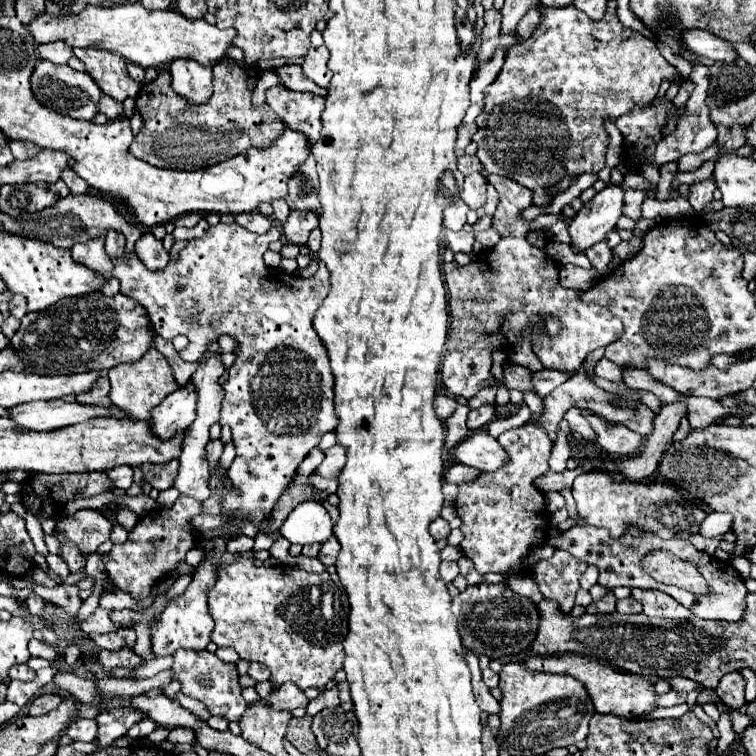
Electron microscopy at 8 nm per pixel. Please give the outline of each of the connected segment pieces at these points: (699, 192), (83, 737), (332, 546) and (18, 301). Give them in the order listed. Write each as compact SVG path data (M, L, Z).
M706 179L706 181L700 181L700 183L694 183L692 189L690 189L690 205L694 209L694 215L700 215L702 209L712 201L712 191L716 189L714 181L712 179Z
M78 719L68 727L68 737L74 741L90 743L96 739L96 721L94 719Z
M332 535L332 537L328 539L328 543L322 545L322 551L320 551L318 559L320 559L324 565L334 565L336 559L338 559L338 553L340 553L340 543L338 543L338 539Z
M14 295L12 301L10 301L10 313L12 313L16 319L22 319L22 317L26 315L26 297Z

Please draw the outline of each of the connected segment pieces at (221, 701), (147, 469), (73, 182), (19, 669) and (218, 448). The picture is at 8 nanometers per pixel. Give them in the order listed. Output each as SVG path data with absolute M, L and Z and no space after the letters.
M178 649L178 653L172 655L174 665L172 665L172 679L180 681L182 693L194 699L200 699L204 705L208 705L212 715L226 717L228 721L240 721L242 715L246 713L246 701L242 699L242 687L238 683L238 669L236 663L224 663L220 661L214 653L202 649Z
M170 461L164 465L154 465L154 463L146 463L142 465L144 471L144 479L158 491L168 489L174 485L174 479L178 475L178 461Z
M66 169L64 173L62 173L62 181L68 185L68 189L70 189L70 193L72 195L84 195L84 193L88 193L88 183L84 183L84 179L80 179L72 169Z
M16 665L10 669L10 677L12 679L20 679L20 681L34 681L36 679L36 671L30 669L28 665Z
M220 439L210 441L210 443L206 445L206 457L208 457L210 467L214 467L214 465L218 463L218 459L220 459L220 455L222 455L222 449L224 449L224 445L222 445Z

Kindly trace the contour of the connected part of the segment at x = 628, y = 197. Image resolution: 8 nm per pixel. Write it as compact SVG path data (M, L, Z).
M628 189L624 192L624 207L623 214L628 215L630 219L638 221L640 219L640 207L642 207L642 201L646 197L652 195L652 189L644 189L644 191L636 191L636 189Z

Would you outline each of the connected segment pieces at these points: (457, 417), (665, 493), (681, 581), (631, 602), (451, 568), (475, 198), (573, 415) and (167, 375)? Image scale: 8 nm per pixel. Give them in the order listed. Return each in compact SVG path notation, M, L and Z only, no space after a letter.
M458 405L456 411L452 413L452 417L446 419L446 429L448 429L446 443L444 443L444 459L446 459L446 461L452 461L450 455L448 455L450 449L456 447L456 445L458 445L458 443L468 435L468 427L466 427L468 411L470 411L468 405Z
M586 471L580 477L576 477L572 485L572 495L576 499L580 519L584 519L586 525L606 529L610 537L620 537L624 535L624 529L628 529L628 525L636 525L638 529L652 531L662 539L688 539L690 533L698 533L698 525L706 517L706 513L696 503L684 499L678 491L674 491L668 485L644 485L632 483L628 479L616 483L600 471Z
M652 551L644 559L644 569L658 582L682 587L692 593L706 593L706 581L696 571L696 567L680 561L670 553Z
M628 597L628 599L622 599L622 601L616 603L616 611L618 613L634 613L634 615L638 615L638 613L642 613L642 605L634 597Z
M442 561L440 563L440 573L446 583L452 583L454 577L458 575L458 563L456 561Z
M480 173L468 175L464 179L460 197L470 209L480 209L484 205L484 201L486 201L486 177L480 175Z
M568 409L568 413L564 415L564 419L568 421L570 429L578 431L586 441L596 441L596 433L592 433L592 427L590 427L588 421L582 417L580 409Z
M154 347L148 349L148 353L144 353L144 357L140 361L122 363L122 365L112 367L108 371L108 379L112 383L110 401L120 411L124 411L128 415L128 419L150 419L152 409L158 407L164 397L168 397L172 391L178 389L178 383L172 375L172 369L170 369L168 361Z

